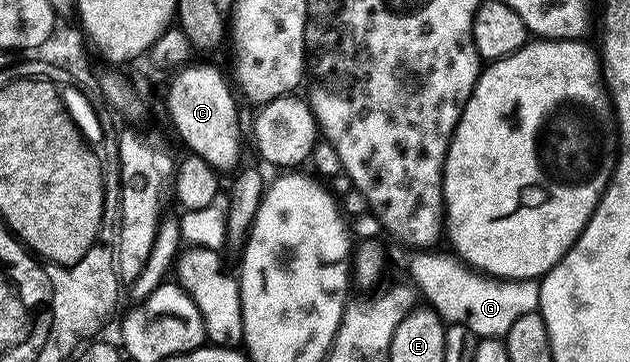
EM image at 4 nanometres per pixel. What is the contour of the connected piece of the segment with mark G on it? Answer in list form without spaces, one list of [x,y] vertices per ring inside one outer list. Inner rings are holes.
[[[413,251],[409,257],[409,273],[413,276],[412,282],[420,294],[430,301],[432,308],[442,321],[455,325],[466,325],[478,339],[486,337],[504,338],[507,331],[511,331],[511,323],[519,319],[519,315],[538,312],[541,304],[541,286],[536,280],[532,281],[502,281],[488,279],[470,271],[448,252],[433,253],[437,251]]]

